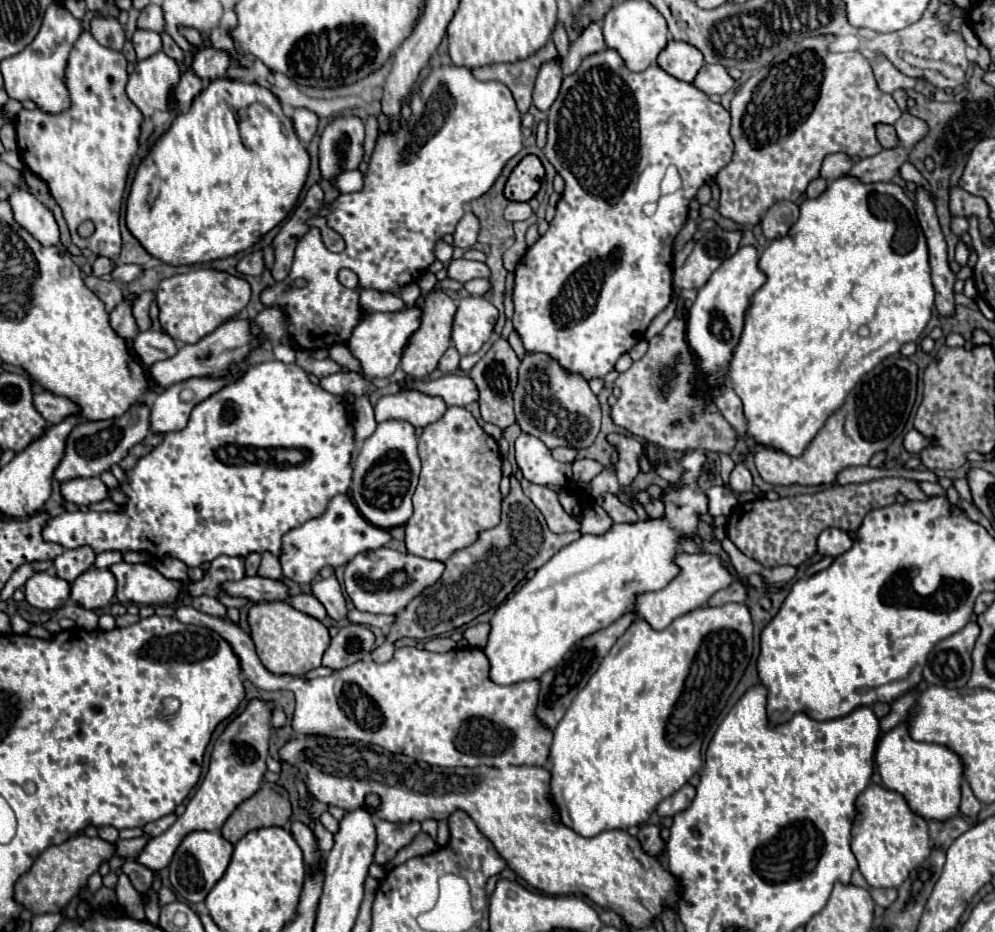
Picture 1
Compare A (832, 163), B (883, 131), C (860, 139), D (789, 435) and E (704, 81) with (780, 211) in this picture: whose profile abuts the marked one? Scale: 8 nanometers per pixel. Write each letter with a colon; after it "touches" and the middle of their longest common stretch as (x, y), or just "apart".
A: apart
B: apart
C: touches (772, 205)
D: touches (789, 228)
E: apart

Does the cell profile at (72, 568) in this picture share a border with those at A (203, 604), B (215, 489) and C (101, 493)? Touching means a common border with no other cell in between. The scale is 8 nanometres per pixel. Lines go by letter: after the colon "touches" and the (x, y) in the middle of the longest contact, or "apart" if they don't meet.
A: apart
B: touches (83, 545)
C: apart

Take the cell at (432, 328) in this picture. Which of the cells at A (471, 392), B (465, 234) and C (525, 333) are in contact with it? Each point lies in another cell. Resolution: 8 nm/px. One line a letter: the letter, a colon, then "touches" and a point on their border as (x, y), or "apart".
A: touches (419, 379)
B: apart
C: apart

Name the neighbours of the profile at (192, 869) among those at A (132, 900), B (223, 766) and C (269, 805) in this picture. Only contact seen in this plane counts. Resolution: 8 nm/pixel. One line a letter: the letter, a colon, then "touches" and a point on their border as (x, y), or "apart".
A: apart
B: touches (185, 836)
C: touches (225, 838)

